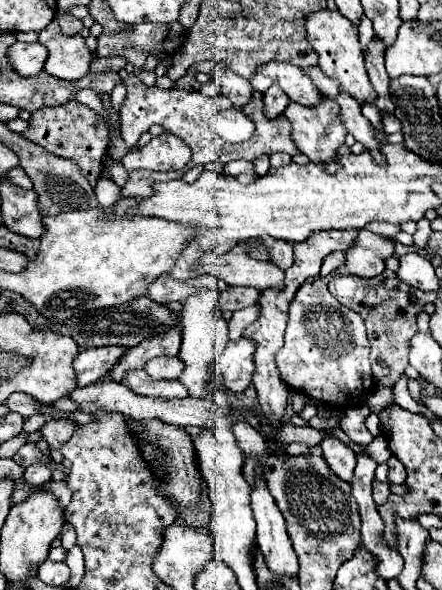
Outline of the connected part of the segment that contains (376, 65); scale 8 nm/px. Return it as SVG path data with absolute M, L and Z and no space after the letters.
M375 35L371 39L371 43L365 47L365 67L367 67L367 73L369 73L369 79L375 87L375 91L379 93L375 105L379 109L385 109L389 113L393 113L393 107L391 105L391 99L387 97L387 89L389 89L389 75L385 71L385 65L383 65L383 51L385 51L385 45L383 41Z

